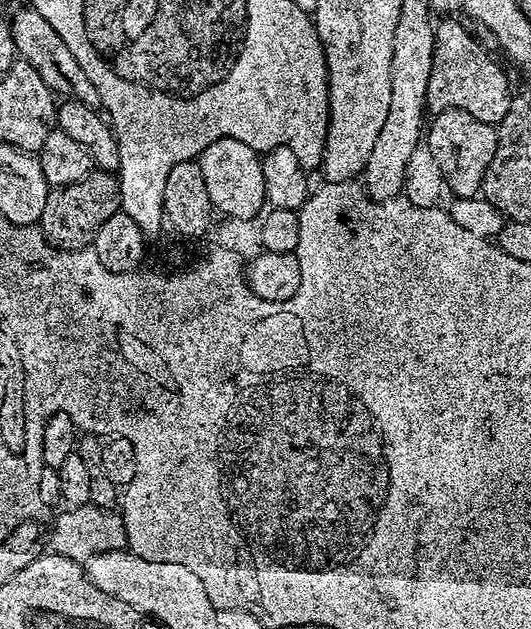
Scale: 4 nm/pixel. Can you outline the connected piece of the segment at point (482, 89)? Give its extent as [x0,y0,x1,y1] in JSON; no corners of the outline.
[425,17,512,125]

